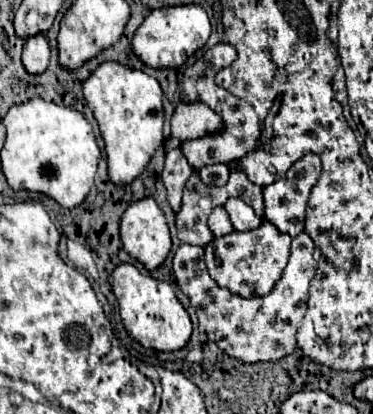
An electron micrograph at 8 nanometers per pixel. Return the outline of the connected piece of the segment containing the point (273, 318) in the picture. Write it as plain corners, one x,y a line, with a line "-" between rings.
305,232
293,238
289,262
283,270
283,276
267,296
241,298
231,294
227,288
217,286
217,282
207,272
201,246
181,244
173,256
173,274
181,292
187,294
191,306
197,312
199,330
211,336
225,354
243,362
281,360
295,350
295,332
301,326
307,310
307,288
315,276
313,240

